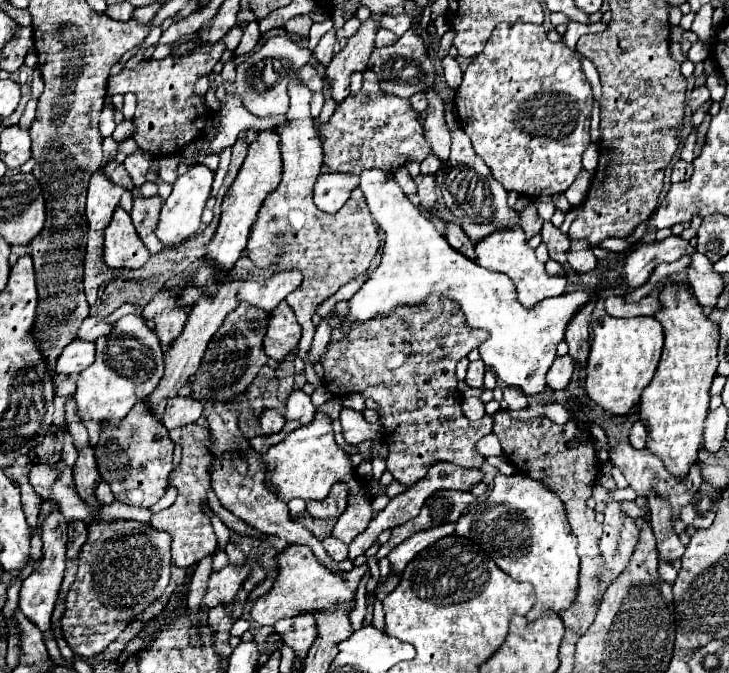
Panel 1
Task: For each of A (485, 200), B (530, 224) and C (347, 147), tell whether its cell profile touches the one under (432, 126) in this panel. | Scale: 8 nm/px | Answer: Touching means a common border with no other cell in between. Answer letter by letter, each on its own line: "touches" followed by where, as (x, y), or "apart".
A: touches (449, 147)
B: apart
C: touches (425, 137)

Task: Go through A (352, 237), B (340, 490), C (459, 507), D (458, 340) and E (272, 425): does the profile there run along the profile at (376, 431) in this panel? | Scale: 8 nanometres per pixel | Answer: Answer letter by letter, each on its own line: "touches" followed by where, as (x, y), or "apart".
A: apart
B: apart
C: apart
D: touches (382, 429)
E: apart

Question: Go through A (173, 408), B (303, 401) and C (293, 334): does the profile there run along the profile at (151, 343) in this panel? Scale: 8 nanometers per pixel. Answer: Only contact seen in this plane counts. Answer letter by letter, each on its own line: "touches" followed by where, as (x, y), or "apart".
A: apart
B: apart
C: apart

